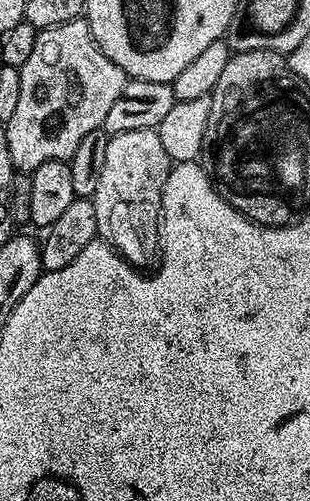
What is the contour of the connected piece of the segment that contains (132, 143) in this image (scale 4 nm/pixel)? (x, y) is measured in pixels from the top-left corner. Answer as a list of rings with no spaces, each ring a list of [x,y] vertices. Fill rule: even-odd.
[[[157,129],[113,134],[108,143],[108,152],[104,155],[100,183],[96,186],[92,198],[96,207],[96,223],[106,225],[106,217],[110,217],[110,209],[114,209],[114,205],[122,205],[122,201],[138,201],[138,205],[143,207],[161,206],[164,183],[168,179],[171,168],[170,156],[160,143]]]

